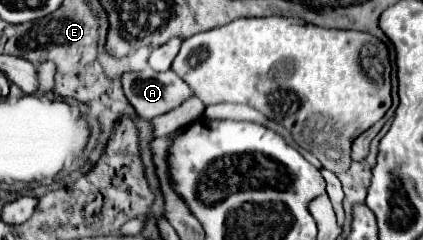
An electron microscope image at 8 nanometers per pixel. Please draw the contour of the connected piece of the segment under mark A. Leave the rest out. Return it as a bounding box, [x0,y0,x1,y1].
[122,69,194,119]

